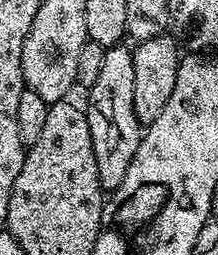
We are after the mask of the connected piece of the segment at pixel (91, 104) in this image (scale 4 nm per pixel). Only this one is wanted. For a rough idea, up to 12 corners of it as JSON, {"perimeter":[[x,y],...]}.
{"perimeter":[[106,48],[86,120],[98,180],[113,193],[144,134],[134,52]]}

